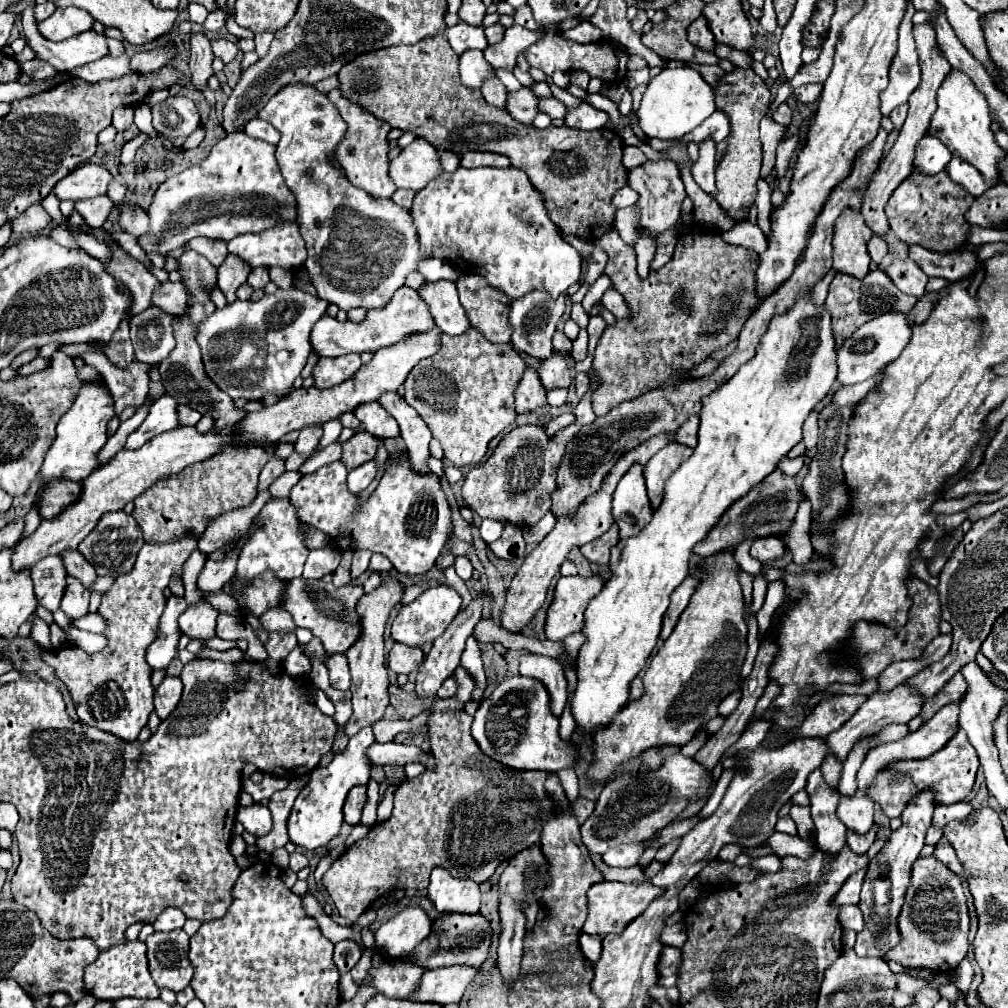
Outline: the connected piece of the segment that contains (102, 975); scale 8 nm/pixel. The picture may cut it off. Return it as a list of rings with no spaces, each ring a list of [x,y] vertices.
[[[141,940],[135,942],[123,942],[119,946],[113,946],[99,954],[99,958],[85,968],[85,988],[91,996],[99,1000],[107,998],[159,998],[159,988],[151,980],[151,974],[147,970],[147,956],[145,956],[145,944]]]

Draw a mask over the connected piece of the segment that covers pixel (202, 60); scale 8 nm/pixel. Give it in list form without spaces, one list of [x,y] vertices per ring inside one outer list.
[[[193,34],[189,68],[191,68],[191,82],[199,92],[207,88],[207,80],[213,76],[213,68],[211,68],[213,58],[215,56],[211,50],[211,42],[205,38],[205,34]]]

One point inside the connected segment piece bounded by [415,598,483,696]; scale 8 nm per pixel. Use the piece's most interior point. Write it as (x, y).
(441, 662)

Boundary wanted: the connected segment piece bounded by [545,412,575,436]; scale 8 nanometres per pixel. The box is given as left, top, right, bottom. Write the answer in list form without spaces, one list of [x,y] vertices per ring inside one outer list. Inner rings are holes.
[[[565,412],[565,414],[559,414],[559,416],[555,416],[555,418],[551,418],[547,424],[545,424],[545,432],[549,434],[549,436],[553,436],[557,430],[561,430],[561,428],[565,428],[565,426],[569,426],[571,422],[575,420],[575,416],[571,414],[571,412]]]

